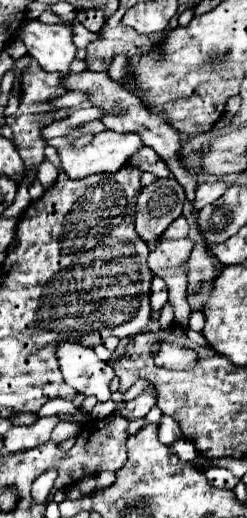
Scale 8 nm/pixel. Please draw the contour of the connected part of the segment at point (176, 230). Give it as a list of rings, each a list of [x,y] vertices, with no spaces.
[[[181,216],[179,220],[175,220],[175,222],[167,228],[167,232],[163,232],[163,236],[161,236],[159,240],[177,240],[177,238],[185,238],[187,232],[189,232],[189,224],[187,224],[187,220]]]

